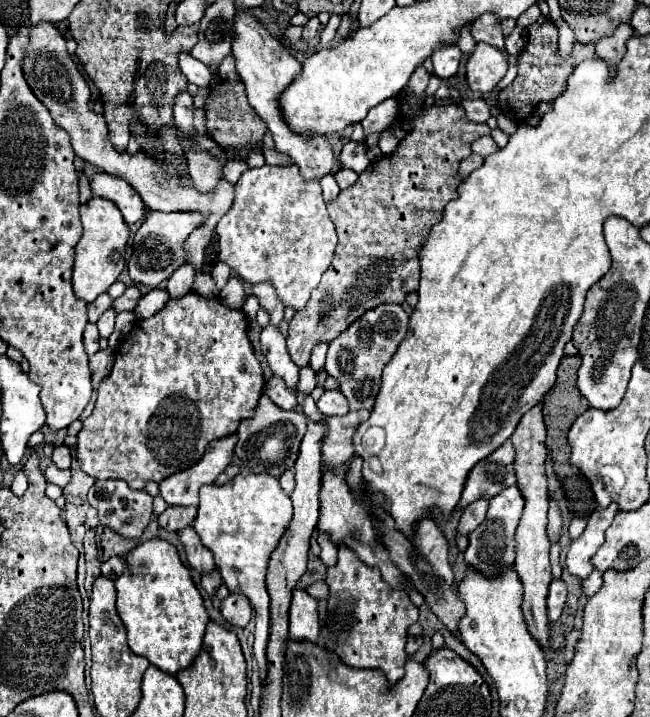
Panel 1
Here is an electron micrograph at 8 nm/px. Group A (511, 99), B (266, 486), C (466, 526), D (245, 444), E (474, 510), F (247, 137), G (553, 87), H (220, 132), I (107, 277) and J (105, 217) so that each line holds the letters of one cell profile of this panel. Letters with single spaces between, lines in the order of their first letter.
A G
B
C E
D
F H
I J

